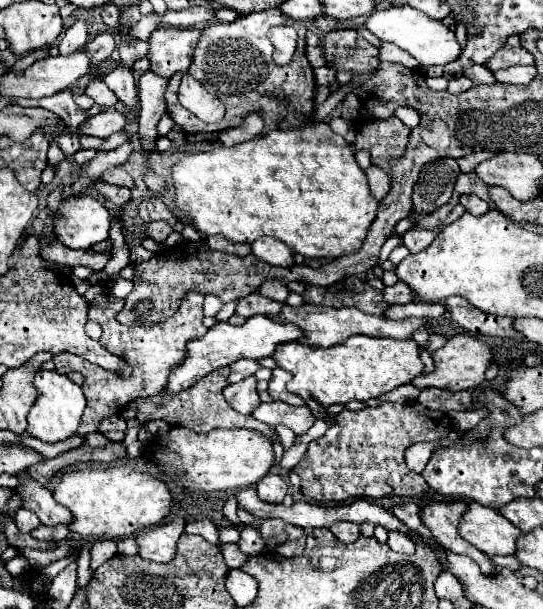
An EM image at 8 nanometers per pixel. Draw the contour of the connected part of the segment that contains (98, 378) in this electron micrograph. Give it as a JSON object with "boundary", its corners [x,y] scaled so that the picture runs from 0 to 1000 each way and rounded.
{"boundary":[[[190,479],[164,499],[164,525],[182,529],[182,535],[190,539],[190,552],[182,558],[186,568],[241,598],[241,604],[245,604],[241,621],[223,621],[219,614],[186,603],[168,603],[168,594],[153,591],[149,585],[138,585],[138,581],[116,578],[116,581],[98,585],[105,611],[120,614],[127,608],[142,608],[142,611],[157,614],[157,631],[149,637],[160,654],[160,670],[153,677],[142,713],[175,709],[190,686],[197,686],[204,680],[223,680],[227,673],[219,673],[219,670],[230,670],[249,654],[271,654],[271,650],[297,647],[308,634],[315,608],[330,598],[337,598],[337,591],[341,591],[344,562],[352,555],[370,555],[381,545],[381,539],[374,535],[374,486],[370,483],[359,483],[359,479],[344,483],[337,489],[330,509],[322,512],[322,519],[315,519],[311,525],[285,532],[285,535],[227,535],[227,532],[219,532],[212,525],[212,519],[227,509],[228,498],[228,491],[212,489],[204,479]]]}

